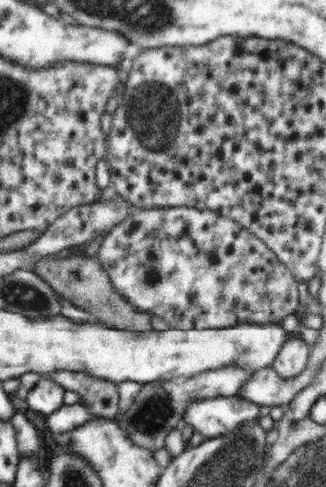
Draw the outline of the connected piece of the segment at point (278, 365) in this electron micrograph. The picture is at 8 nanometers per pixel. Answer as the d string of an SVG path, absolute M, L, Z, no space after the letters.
M289 332L284 344L280 346L280 352L273 360L273 369L282 377L296 376L304 370L308 362L310 356L308 347L299 332Z

